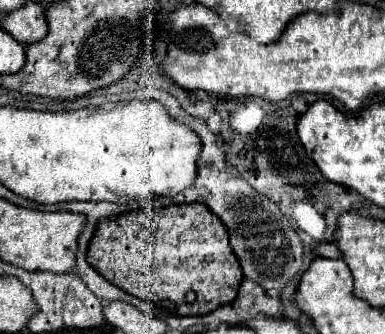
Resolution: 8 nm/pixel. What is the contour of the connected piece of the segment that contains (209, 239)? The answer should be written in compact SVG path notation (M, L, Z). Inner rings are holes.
M182 204L182 206L160 208L160 210L128 212L128 214L112 218L112 220L102 220L98 224L98 230L100 230L100 234L92 238L92 244L88 248L88 262L100 274L104 274L112 284L116 284L120 288L124 286L124 290L128 290L128 294L132 294L132 296L144 298L160 308L164 306L164 302L172 302L174 314L178 314L178 316L202 316L224 304L230 304L236 298L236 292L244 278L244 272L230 246L228 228L204 204ZM190 290L196 292L196 300L192 304L186 302L186 294Z

